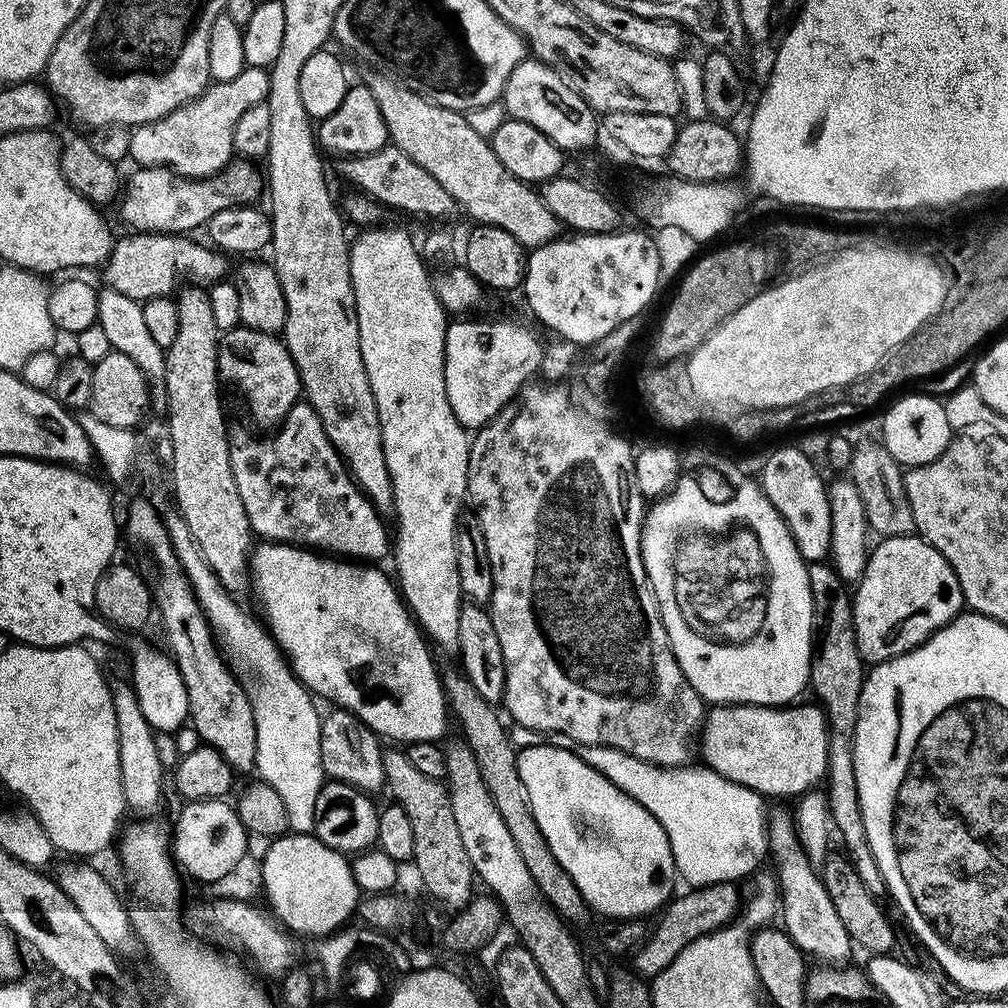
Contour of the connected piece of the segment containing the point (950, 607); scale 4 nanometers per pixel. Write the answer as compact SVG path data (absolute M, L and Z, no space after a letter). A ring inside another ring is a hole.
M919 535L886 536L868 553L864 573L855 581L852 596L852 621L860 656L869 665L893 660L920 644L926 643L937 630L951 624L965 611L962 586L946 558Z

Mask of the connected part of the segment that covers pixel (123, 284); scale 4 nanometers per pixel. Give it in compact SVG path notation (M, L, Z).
M132 232L115 241L112 245L112 256L103 265L103 283L107 287L118 290L118 294L126 294L126 298L138 301L153 300L159 296L172 296L181 283L180 276L189 276L191 283L196 286L211 286L223 281L228 272L229 257L223 251L213 250L207 243L195 244L192 238L184 234L165 234L163 232Z

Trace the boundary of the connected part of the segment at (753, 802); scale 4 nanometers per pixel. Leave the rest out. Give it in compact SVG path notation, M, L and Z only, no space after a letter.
M521 724L511 729L510 739L517 749L549 744L562 750L572 750L575 756L586 762L586 766L592 766L598 774L610 778L614 786L654 814L662 830L666 830L677 877L683 883L685 880L689 889L740 882L743 876L751 877L757 871L755 868L769 855L765 797L746 786L730 782L717 772L702 772L693 766L663 768L642 762L617 748L573 744L567 734L539 732Z

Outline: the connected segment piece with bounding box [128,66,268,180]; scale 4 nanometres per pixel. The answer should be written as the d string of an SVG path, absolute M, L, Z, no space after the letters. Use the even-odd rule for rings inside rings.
M245 66L238 78L209 83L197 100L182 105L162 119L137 124L130 132L129 157L140 166L171 168L180 176L202 180L223 172L234 156L234 126L250 106L265 103L268 98L268 72Z

